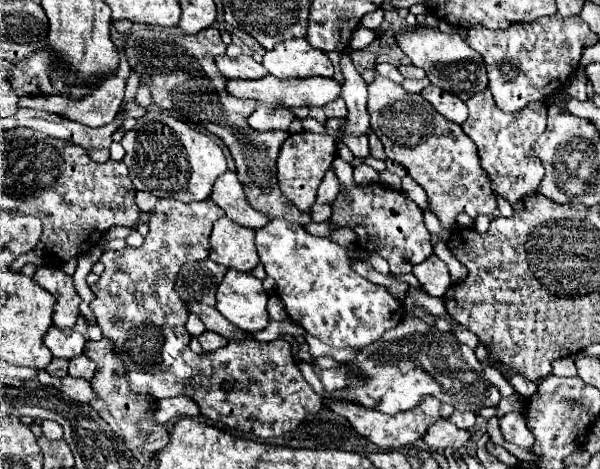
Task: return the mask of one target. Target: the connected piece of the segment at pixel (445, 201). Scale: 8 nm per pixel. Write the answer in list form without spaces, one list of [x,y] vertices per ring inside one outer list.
[[[376,74],[372,84],[368,84],[368,114],[370,128],[384,144],[386,156],[402,164],[408,176],[426,190],[430,210],[446,230],[456,224],[460,212],[466,212],[472,218],[478,214],[496,214],[496,196],[488,174],[480,168],[476,144],[472,144],[458,124],[438,114],[420,94],[408,94],[400,84]]]

